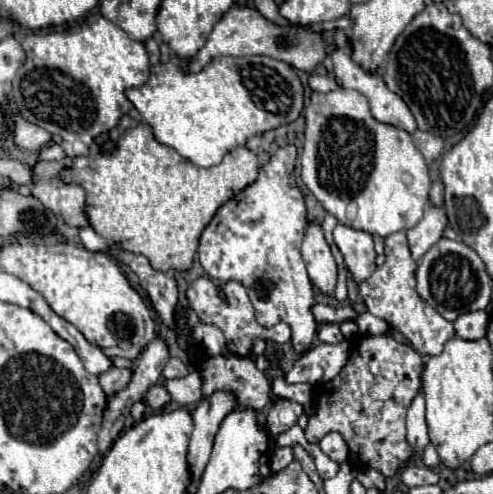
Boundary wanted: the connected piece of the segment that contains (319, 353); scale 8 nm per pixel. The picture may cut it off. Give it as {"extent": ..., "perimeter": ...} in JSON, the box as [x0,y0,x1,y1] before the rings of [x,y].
{"extent":[284,338,350,384],"perimeter":[[[346,338],[338,344],[318,344],[316,348],[310,348],[306,354],[302,354],[302,360],[296,360],[284,378],[288,384],[330,382],[344,368],[346,360],[350,358],[350,350],[350,340]]]}

